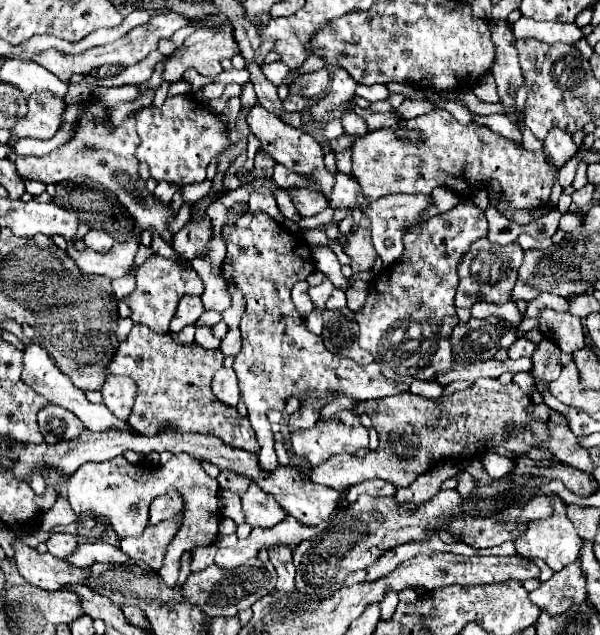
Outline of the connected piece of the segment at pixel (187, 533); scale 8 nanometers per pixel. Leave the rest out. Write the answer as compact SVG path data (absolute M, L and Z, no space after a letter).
M178 454L172 456L166 464L156 466L148 462L130 464L124 460L124 456L120 456L104 462L88 462L66 480L66 494L72 510L76 514L93 512L95 516L106 516L120 538L142 534L142 530L146 528L146 498L166 494L168 488L174 488L184 498L184 522L176 532L176 538L168 544L164 564L158 570L158 576L168 586L176 586L180 556L196 546L214 544L218 538L218 522L222 518L218 506L220 486L214 478L210 478L204 472L198 460L194 460L188 454Z

